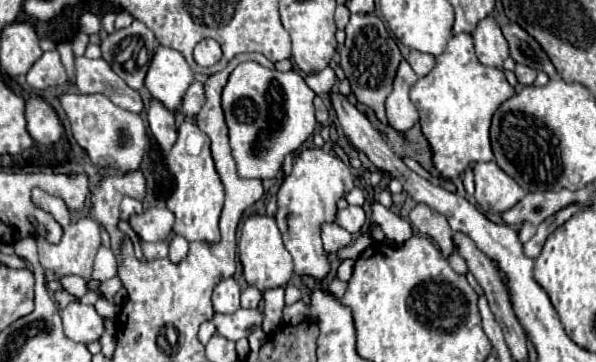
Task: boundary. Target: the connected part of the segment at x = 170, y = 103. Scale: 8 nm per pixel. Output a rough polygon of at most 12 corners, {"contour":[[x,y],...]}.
{"contour":[[154,47],[146,87],[176,111],[194,73],[182,53]]}

